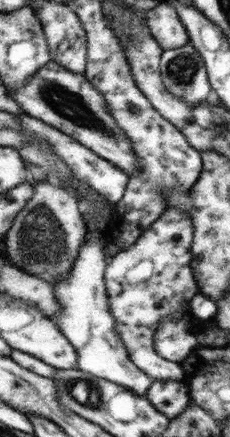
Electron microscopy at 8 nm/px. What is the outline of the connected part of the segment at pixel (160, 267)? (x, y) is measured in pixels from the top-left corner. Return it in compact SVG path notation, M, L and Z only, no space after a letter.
M167 210L160 214L160 217L156 221L152 222L148 229L139 236L139 240L128 246L128 249L120 249L118 253L115 253L111 258L107 259L108 262L108 299L112 299L112 315L116 315L116 327L120 327L120 339L123 340L124 347L128 347L128 355L132 355L132 363L136 363L136 367L140 368L140 371L147 372L148 376L154 380L184 380L183 368L179 366L179 363L169 362L165 360L163 356L160 356L155 351L155 332L159 329L159 323L164 319L174 318L177 316L184 316L188 311L189 303L198 292L198 283L194 276L194 271L190 265L191 260L194 257L191 255L191 243L194 240L194 225L191 223L191 217L186 211Z

